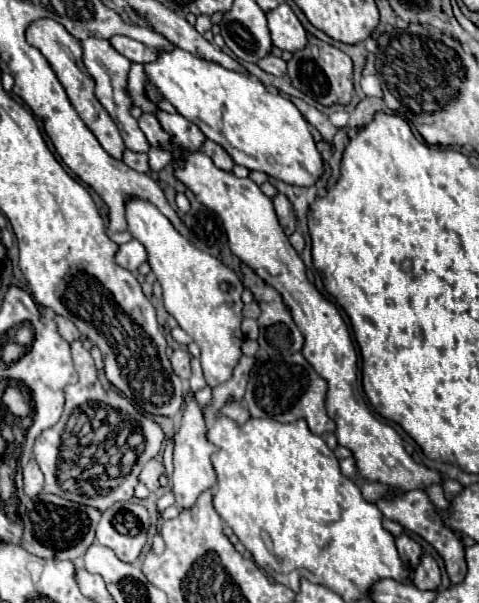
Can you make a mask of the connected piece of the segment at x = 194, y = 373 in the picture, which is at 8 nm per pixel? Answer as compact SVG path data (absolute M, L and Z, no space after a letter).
M193 357L193 361L191 361L191 379L189 379L189 383L191 383L191 389L193 391L199 391L201 387L205 387L207 383L205 383L205 377L203 377L203 373L201 373L201 367L199 367L199 361Z

